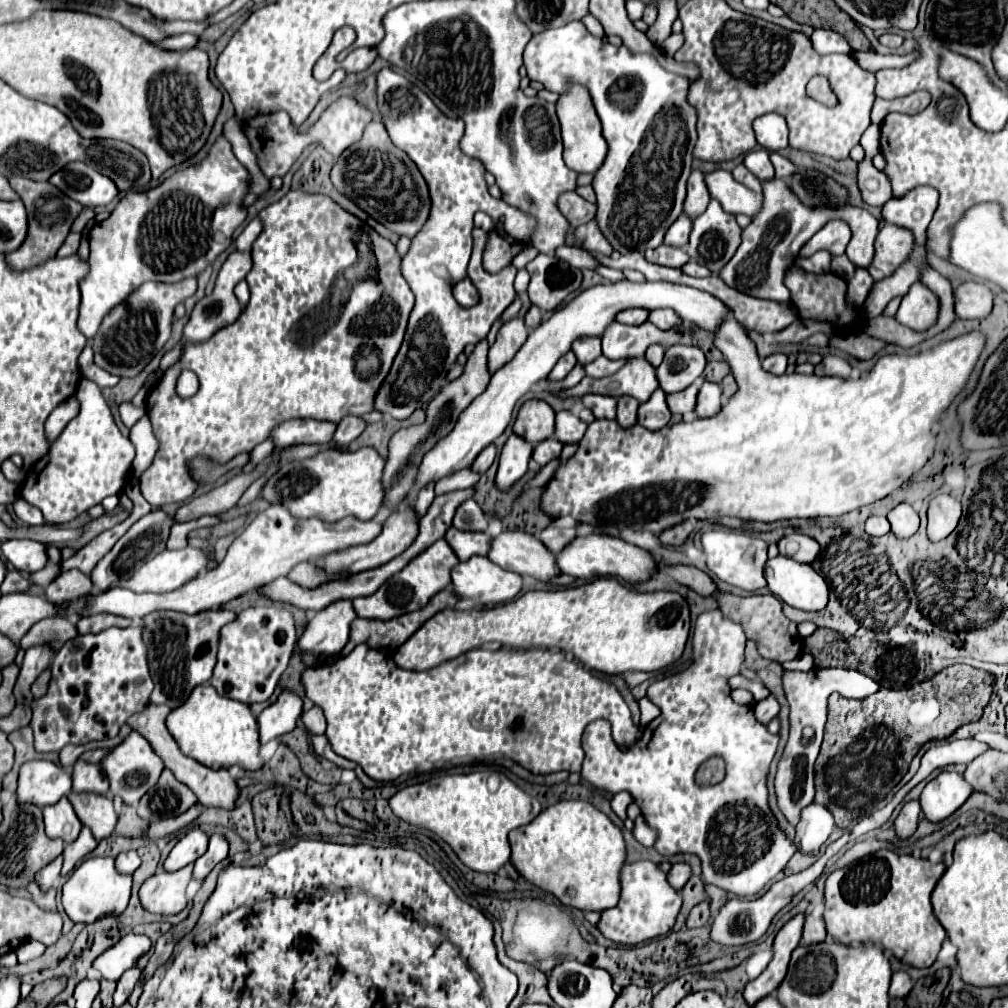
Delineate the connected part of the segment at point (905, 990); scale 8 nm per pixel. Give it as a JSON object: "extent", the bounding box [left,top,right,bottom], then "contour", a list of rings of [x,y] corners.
{"extent":[889,971,913,997],"contour":[[[897,971],[897,973],[893,975],[893,979],[891,979],[889,995],[891,995],[891,997],[907,997],[911,989],[913,989],[913,979],[909,977],[909,973]]]}

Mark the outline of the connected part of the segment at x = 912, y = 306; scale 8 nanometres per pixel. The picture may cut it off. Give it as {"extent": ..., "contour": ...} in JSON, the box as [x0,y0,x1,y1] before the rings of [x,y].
{"extent":[895,283,939,331],"contour":[[[915,283],[903,297],[895,319],[901,325],[911,327],[913,331],[925,331],[927,327],[931,327],[931,323],[935,323],[937,311],[939,301],[935,299],[935,295],[927,287],[923,287],[923,283]]]}

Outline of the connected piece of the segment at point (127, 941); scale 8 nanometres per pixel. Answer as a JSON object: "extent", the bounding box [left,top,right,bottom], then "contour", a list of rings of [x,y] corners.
{"extent":[93,933,151,981],"contour":[[[129,933],[119,943],[115,943],[111,949],[107,949],[103,955],[99,955],[93,963],[97,971],[109,981],[117,981],[127,969],[135,967],[139,957],[143,957],[151,947],[149,937]]]}

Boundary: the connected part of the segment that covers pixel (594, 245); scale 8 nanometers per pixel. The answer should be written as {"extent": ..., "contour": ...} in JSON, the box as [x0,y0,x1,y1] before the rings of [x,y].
{"extent":[575,221,613,255],"contour":[[[591,221],[591,223],[585,223],[583,227],[577,227],[575,235],[579,235],[579,241],[581,241],[583,249],[587,249],[587,251],[599,251],[605,255],[611,255],[611,251],[613,251],[611,243],[601,233],[597,221]]]}

